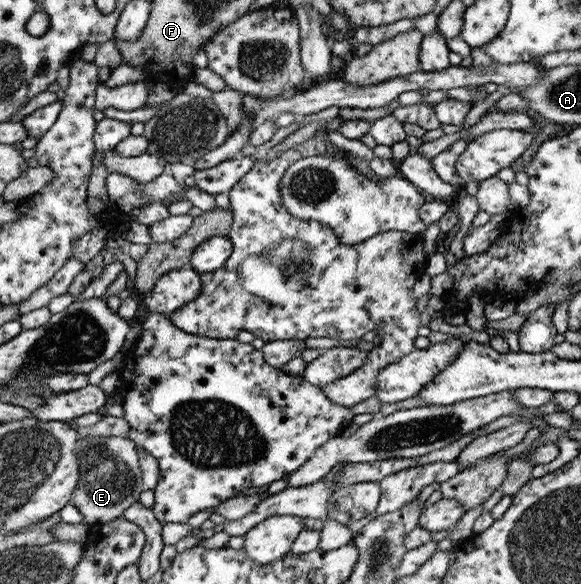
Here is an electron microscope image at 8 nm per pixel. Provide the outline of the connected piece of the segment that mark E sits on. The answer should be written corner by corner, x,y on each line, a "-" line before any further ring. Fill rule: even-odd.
77,435
78,440
75,444
74,452
77,456
79,479
71,494
69,502
75,506
83,516
83,522
110,522
121,516
122,511
128,508
132,501
136,501
142,491
141,470
138,464
139,458
135,451
135,444
124,436
93,436

